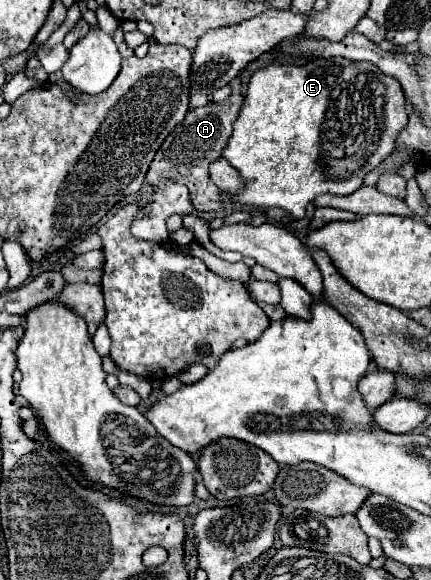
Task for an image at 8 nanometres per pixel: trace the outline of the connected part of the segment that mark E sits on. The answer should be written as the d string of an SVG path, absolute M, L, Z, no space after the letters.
M338 56L338 58L318 58L318 60L308 62L304 66L296 66L296 64L270 64L266 68L256 70L254 76L248 82L248 92L246 92L246 98L244 98L244 104L242 104L242 112L240 112L238 120L234 122L234 136L230 136L230 142L224 148L224 158L246 180L246 188L236 196L236 202L250 204L250 206L260 206L264 210L276 206L276 208L286 210L294 220L302 220L308 202L314 200L318 194L336 194L336 196L348 196L348 194L352 194L354 190L358 190L362 186L362 180L364 180L366 172L374 170L378 164L384 162L384 158L388 154L392 154L396 134L408 122L404 104L406 104L406 100L404 100L404 92L402 92L400 82L394 80L392 76L380 72L370 62L352 62L352 60L346 60L346 58L340 58Z

